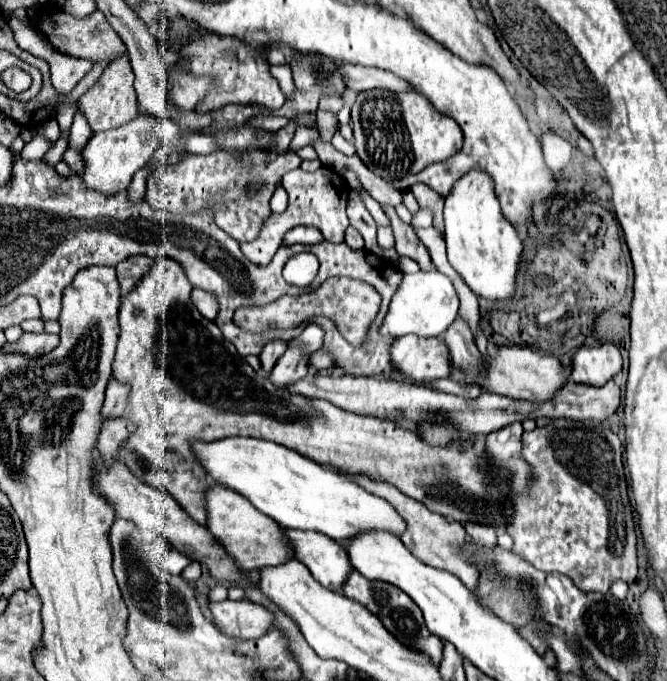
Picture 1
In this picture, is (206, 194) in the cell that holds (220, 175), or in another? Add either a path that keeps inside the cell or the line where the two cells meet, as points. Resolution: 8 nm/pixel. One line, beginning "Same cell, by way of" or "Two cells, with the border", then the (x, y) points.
Same cell, by way of (213, 189)

